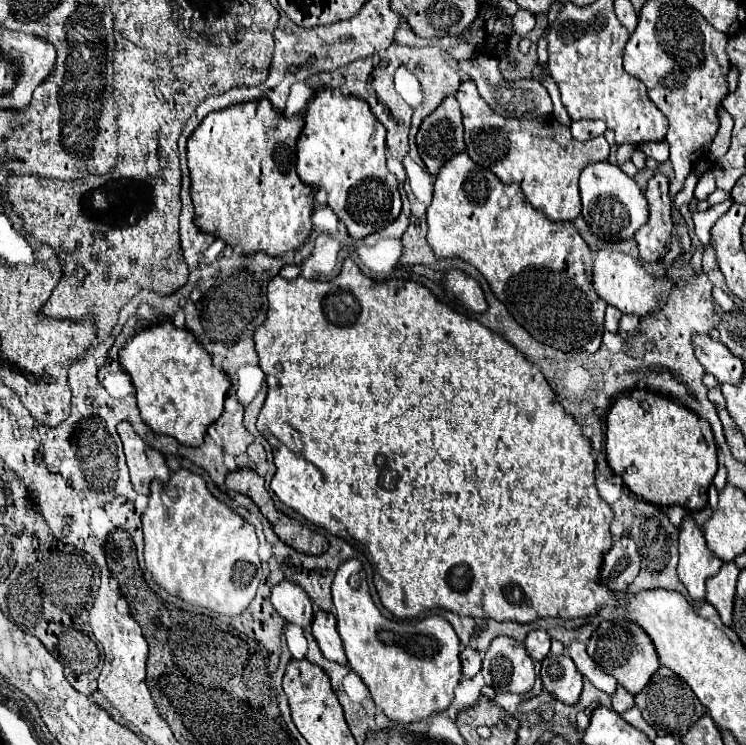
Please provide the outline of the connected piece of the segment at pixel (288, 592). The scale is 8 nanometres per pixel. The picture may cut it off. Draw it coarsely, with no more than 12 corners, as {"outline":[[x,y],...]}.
{"outline":[[281,581],[271,589],[275,611],[309,627],[311,599],[301,585]]}

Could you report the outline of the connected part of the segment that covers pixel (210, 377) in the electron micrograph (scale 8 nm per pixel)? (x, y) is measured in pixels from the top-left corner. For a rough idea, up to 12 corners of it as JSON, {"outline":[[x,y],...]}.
{"outline":[[161,319],[119,363],[141,419],[187,447],[223,411],[231,377]]}

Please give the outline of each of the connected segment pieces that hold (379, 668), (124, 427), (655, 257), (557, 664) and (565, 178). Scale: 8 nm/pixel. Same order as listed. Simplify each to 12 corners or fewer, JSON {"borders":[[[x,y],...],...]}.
{"borders":[[[359,559],[331,585],[349,667],[391,721],[451,705],[459,637],[383,617]],[[117,425],[133,489],[149,493],[153,479],[167,481],[161,451],[149,447],[131,427]],[[665,175],[649,179],[649,221],[635,233],[639,257],[661,261],[671,247]],[[567,653],[541,661],[543,687],[575,705],[583,675]],[[467,79],[465,151],[551,221],[581,213],[579,175],[609,143],[553,115],[505,119]]]}

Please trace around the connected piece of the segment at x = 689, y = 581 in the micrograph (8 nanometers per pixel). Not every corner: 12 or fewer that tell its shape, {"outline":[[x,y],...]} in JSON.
{"outline":[[691,517],[679,527],[677,573],[693,601],[723,561]]}

